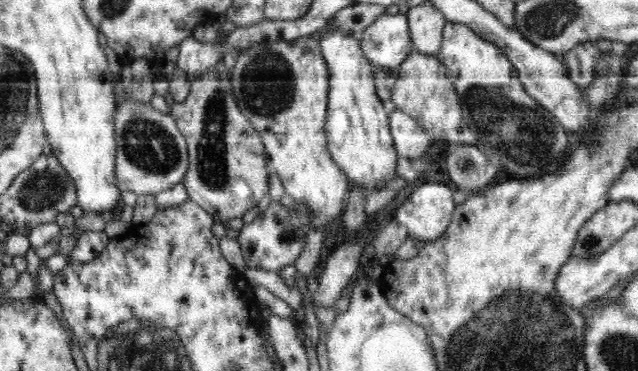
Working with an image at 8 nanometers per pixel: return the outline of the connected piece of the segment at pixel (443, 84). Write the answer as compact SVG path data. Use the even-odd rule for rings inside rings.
M415 50L398 66L395 86L390 101L400 112L415 118L420 128L433 135L435 140L446 141L449 145L475 145L476 134L464 124L457 91L454 89L448 70L437 56L421 54Z

